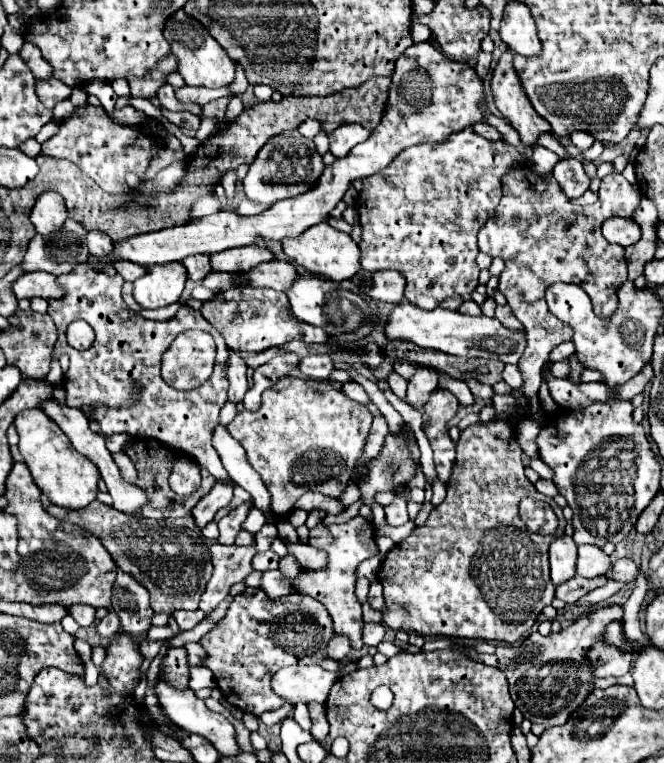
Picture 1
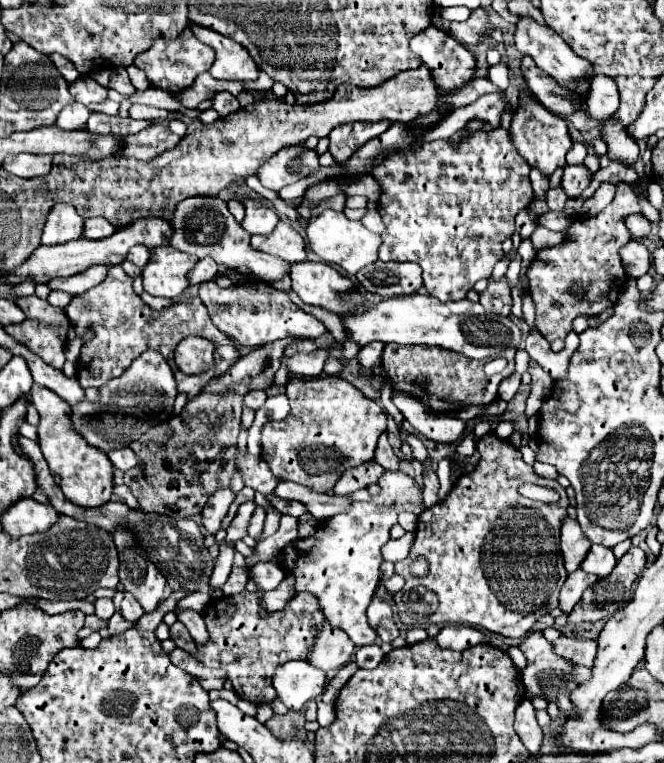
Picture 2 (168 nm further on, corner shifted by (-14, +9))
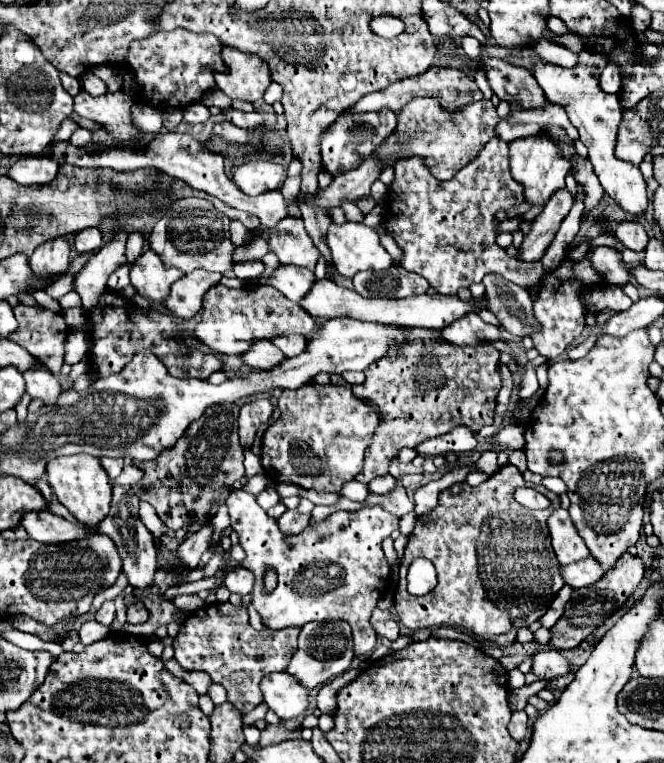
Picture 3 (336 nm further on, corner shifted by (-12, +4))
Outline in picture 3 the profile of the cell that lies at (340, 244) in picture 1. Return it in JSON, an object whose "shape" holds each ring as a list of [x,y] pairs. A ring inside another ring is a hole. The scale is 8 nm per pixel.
{"shape":[[[331,222],[327,246],[337,274],[347,278],[353,278],[359,270],[381,272],[393,264],[389,252],[379,242],[377,230],[365,224]]]}

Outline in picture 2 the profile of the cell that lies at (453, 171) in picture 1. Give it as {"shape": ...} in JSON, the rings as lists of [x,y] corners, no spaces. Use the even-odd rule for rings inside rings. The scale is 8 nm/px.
{"shape":[[[507,129],[479,131],[465,137],[455,149],[447,139],[423,143],[387,157],[373,177],[381,185],[379,213],[387,231],[381,235],[381,261],[413,261],[421,265],[429,295],[439,301],[459,301],[479,279],[489,279],[495,263],[501,259],[501,243],[515,231],[515,215],[533,201],[529,165],[515,153]]]}

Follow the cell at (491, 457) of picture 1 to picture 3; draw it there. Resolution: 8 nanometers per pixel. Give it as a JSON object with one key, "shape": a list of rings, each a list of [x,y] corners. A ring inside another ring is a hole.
{"shape":[[[507,464],[499,468],[493,476],[489,476],[489,480],[485,480],[481,486],[469,486],[463,482],[461,492],[457,496],[447,494],[447,490],[441,492],[439,506],[429,514],[419,516],[405,548],[395,590],[395,610],[399,622],[405,628],[417,632],[423,628],[437,628],[437,626],[461,626],[481,636],[483,640],[495,642],[499,646],[511,646],[517,640],[519,628],[531,626],[547,612],[549,602],[565,584],[561,578],[561,566],[549,542],[549,526],[547,526],[547,518],[549,514],[553,514],[559,502],[553,502],[549,510],[525,510],[513,500],[513,492],[519,484],[529,484],[529,482],[525,482],[523,474],[513,464]],[[417,556],[431,560],[435,568],[447,568],[437,572],[439,582],[425,596],[413,596],[407,592],[406,576],[409,564]]]}

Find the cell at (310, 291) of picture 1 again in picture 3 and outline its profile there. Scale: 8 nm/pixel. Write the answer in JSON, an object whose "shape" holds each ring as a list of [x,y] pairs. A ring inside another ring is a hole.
{"shape":[[[279,266],[269,278],[269,284],[293,302],[301,302],[301,298],[305,298],[313,282],[317,282],[315,274],[297,266]]]}

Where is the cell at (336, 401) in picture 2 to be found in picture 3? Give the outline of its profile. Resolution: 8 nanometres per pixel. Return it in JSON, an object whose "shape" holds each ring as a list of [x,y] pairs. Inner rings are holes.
{"shape":[[[305,384],[297,390],[283,390],[279,396],[281,418],[265,430],[261,440],[261,464],[265,474],[275,482],[289,482],[297,484],[307,490],[315,492],[341,492],[343,484],[353,480],[363,466],[365,450],[371,444],[371,438],[379,426],[379,418],[375,410],[353,396],[351,388],[347,386],[333,386],[333,384]]]}

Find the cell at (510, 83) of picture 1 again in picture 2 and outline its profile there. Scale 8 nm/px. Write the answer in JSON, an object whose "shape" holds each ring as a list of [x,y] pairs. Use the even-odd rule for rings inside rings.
{"shape":[[[527,91],[521,93],[519,111],[511,121],[509,135],[511,135],[511,143],[515,145],[517,153],[529,163],[529,167],[539,169],[545,177],[551,177],[557,169],[567,167],[565,155],[573,147],[573,141],[567,133],[567,123],[559,115],[553,115],[543,105],[539,105]]]}

